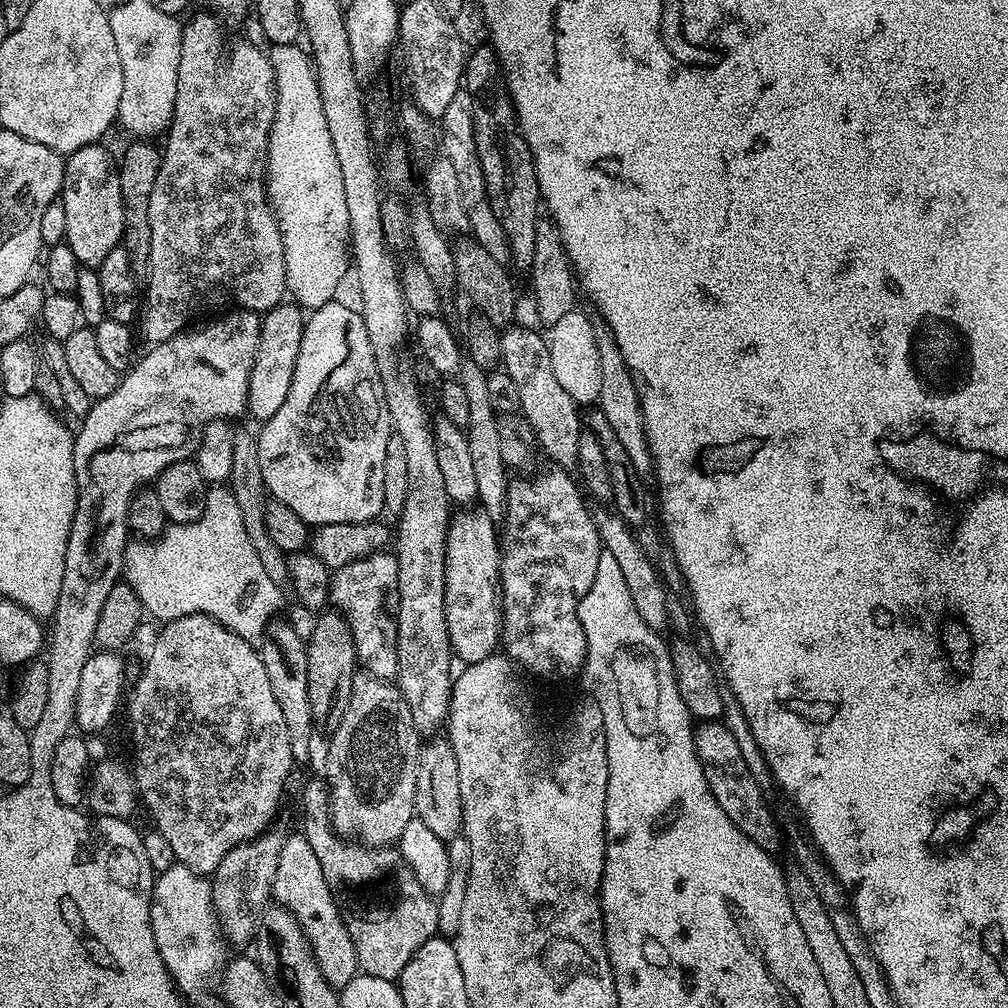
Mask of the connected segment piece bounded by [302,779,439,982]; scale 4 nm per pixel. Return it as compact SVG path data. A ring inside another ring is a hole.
M323 779L312 780L304 788L302 835L306 838L306 842L310 842L315 856L318 857L318 862L322 862L322 874L326 874L326 882L330 886L332 897L336 899L336 905L340 907L340 917L344 920L346 930L354 942L359 971L366 976L386 978L393 982L399 981L402 970L406 970L406 962L414 958L416 951L426 941L437 935L439 926L437 901L426 890L422 890L422 882L414 878L414 870L410 870L410 866L402 858L399 847L374 848L342 838L332 822L330 793Z

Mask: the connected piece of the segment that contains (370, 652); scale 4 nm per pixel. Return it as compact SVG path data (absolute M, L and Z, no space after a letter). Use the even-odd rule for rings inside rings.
M391 551L375 552L350 566L342 566L332 572L331 603L335 611L348 619L352 637L356 642L356 658L359 667L375 680L395 681L400 674L396 649L396 606L400 602L398 590L398 562Z

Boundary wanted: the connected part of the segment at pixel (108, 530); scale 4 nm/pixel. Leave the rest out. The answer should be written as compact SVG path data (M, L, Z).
M232 310L224 315L228 314L197 332L185 330L166 342L151 345L147 349L149 352L145 356L143 353L131 372L121 379L114 394L95 401L92 409L79 421L80 432L78 428L72 446L76 466L76 510L72 513L72 529L68 547L64 550L64 577L54 613L56 629L53 632L51 629L50 647L46 652L49 698L45 713L30 730L33 773L50 772L56 746L73 731L82 668L97 647L98 620L102 618L102 608L110 598L110 590L121 583L124 575L124 556L130 543L128 515L133 498L176 462L192 460L204 440L205 428L212 420L232 422L235 416L245 415L252 367L259 354L262 316L247 310Z

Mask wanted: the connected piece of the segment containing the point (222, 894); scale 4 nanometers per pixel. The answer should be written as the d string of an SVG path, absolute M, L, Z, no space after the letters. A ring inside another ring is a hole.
M269 830L239 844L216 867L212 886L212 904L220 920L220 930L229 945L248 944L255 938L262 917L273 899L274 874L278 874L278 858L282 858L285 833Z

